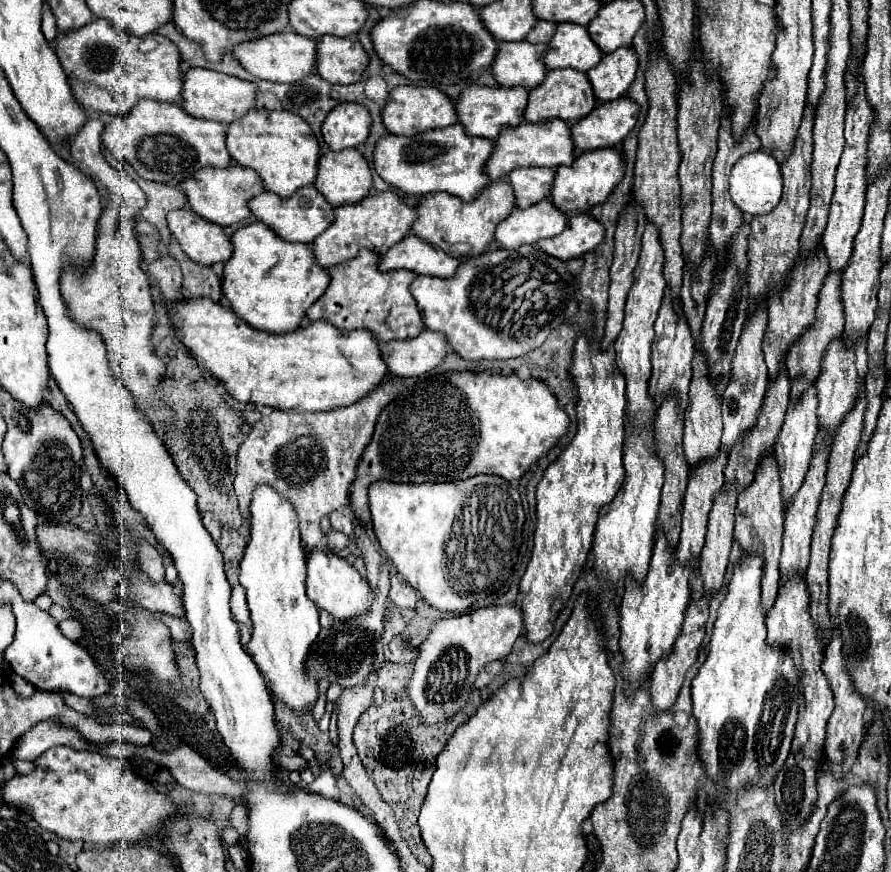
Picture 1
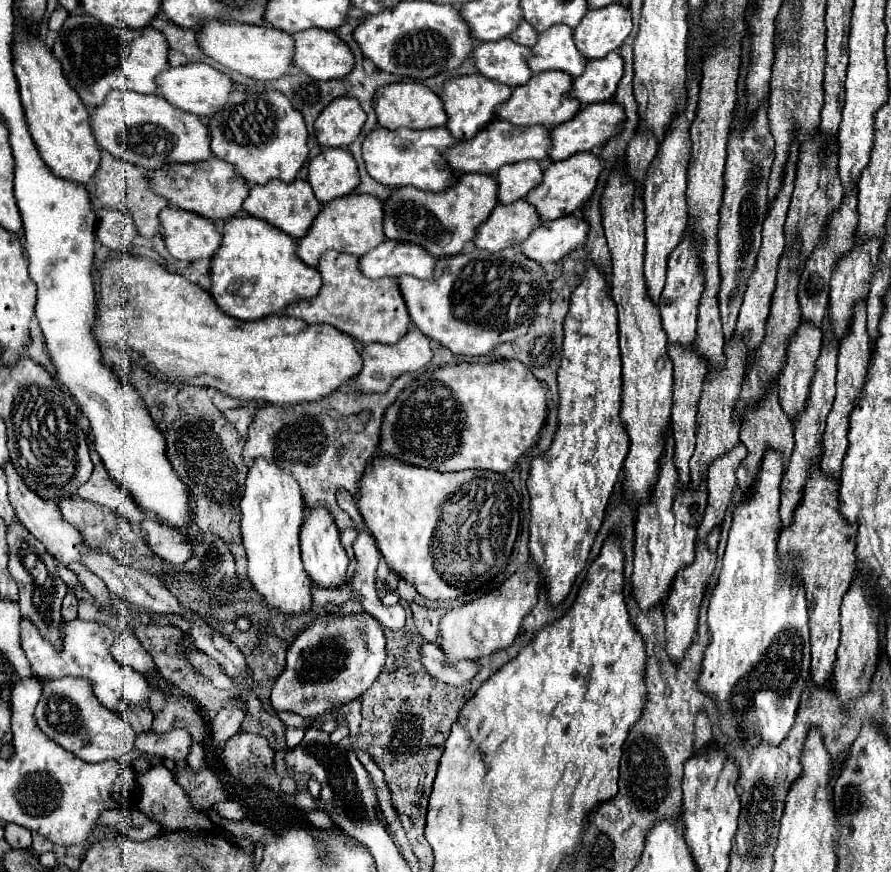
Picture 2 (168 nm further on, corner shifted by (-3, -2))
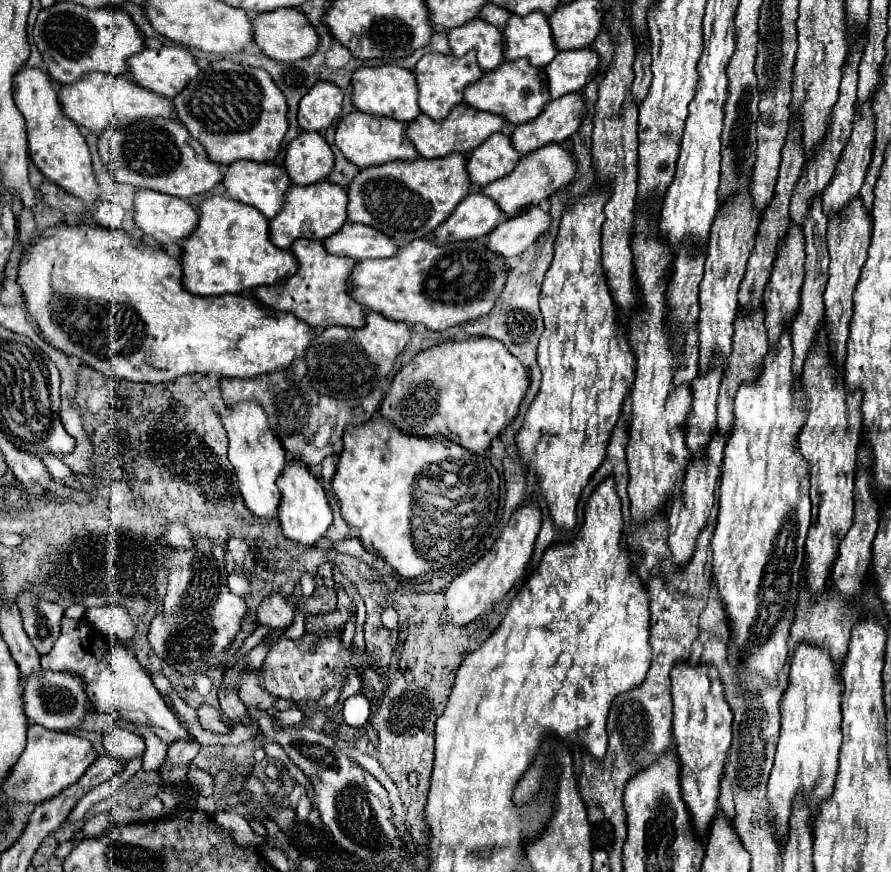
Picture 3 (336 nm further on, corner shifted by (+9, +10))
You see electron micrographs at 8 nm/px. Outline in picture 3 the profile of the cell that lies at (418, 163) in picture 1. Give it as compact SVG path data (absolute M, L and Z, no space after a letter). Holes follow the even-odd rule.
M360 110L350 112L348 116L342 116L336 126L336 146L342 150L342 154L354 162L358 168L378 166L392 160L414 160L418 158L416 148L412 142L404 136L404 122L398 122L394 118L382 118L382 116L370 116Z

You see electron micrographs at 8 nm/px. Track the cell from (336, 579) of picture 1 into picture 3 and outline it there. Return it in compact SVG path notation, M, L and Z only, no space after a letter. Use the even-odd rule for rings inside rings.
M294 458L286 462L284 472L280 474L280 480L276 484L280 484L280 492L282 492L278 520L280 520L280 528L284 536L304 546L314 546L326 534L328 526L332 524L332 510L328 506L328 500L320 482L316 480L316 476L310 472L310 468L302 460Z

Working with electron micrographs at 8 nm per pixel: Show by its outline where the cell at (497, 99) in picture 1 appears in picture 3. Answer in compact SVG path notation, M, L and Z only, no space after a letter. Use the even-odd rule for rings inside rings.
M468 52L462 58L456 58L452 54L444 56L444 54L424 54L416 68L414 68L414 76L418 82L418 106L424 114L428 114L432 120L442 120L448 116L448 112L462 102L462 92L468 84L476 82L484 72L480 70L480 66L476 64L476 56L474 52Z

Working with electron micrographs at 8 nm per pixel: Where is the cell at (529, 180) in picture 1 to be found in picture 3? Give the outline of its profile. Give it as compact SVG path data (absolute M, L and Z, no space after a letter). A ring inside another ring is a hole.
M492 134L484 144L476 146L466 156L466 170L470 176L470 182L478 188L506 176L514 170L518 164L520 154L510 144L508 134Z

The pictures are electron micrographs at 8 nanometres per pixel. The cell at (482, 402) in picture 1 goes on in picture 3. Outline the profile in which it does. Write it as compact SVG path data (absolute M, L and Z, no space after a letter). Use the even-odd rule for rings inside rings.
M446 340L418 352L416 358L396 374L384 396L380 414L404 432L418 436L440 432L444 438L472 452L486 452L490 442L500 436L504 426L518 414L526 388L528 374L524 366L498 340Z

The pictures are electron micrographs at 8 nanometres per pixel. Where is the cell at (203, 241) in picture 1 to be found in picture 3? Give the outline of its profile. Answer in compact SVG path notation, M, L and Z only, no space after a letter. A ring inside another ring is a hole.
M138 190L134 194L134 222L156 242L170 244L182 242L192 234L198 214L184 198L154 190Z

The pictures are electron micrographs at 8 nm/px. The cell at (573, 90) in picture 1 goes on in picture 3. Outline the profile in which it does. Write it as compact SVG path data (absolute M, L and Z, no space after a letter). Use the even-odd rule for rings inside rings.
M520 58L514 62L504 62L496 72L484 72L476 84L470 84L464 90L464 102L476 110L484 110L496 116L502 116L508 124L524 124L534 120L550 100L546 82L544 82L544 72L540 68L534 68L528 64L528 60Z

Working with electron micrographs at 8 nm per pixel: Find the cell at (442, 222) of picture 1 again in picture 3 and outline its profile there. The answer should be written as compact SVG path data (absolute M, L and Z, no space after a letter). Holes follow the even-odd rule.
M460 152L436 160L394 160L376 168L362 168L348 184L348 220L374 226L396 242L430 236L452 210L468 196L470 178Z

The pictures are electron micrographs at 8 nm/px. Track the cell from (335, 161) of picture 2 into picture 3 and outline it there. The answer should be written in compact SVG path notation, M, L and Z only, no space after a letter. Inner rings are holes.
M302 132L288 144L284 168L294 184L314 184L332 172L334 154L318 132Z

